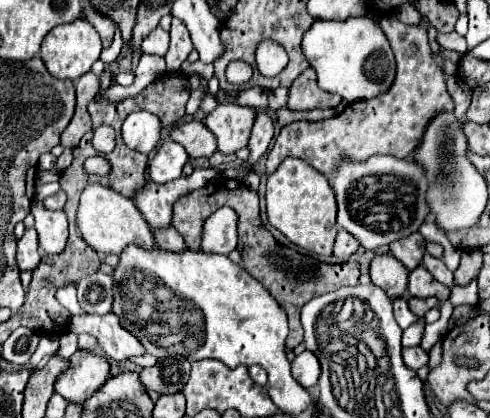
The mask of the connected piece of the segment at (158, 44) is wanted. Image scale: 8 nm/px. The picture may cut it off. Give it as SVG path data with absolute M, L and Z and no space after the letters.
M156 27L156 31L152 31L152 35L148 35L148 39L144 39L142 43L142 51L146 53L154 53L154 55L164 55L164 51L168 51L168 33L162 27Z

